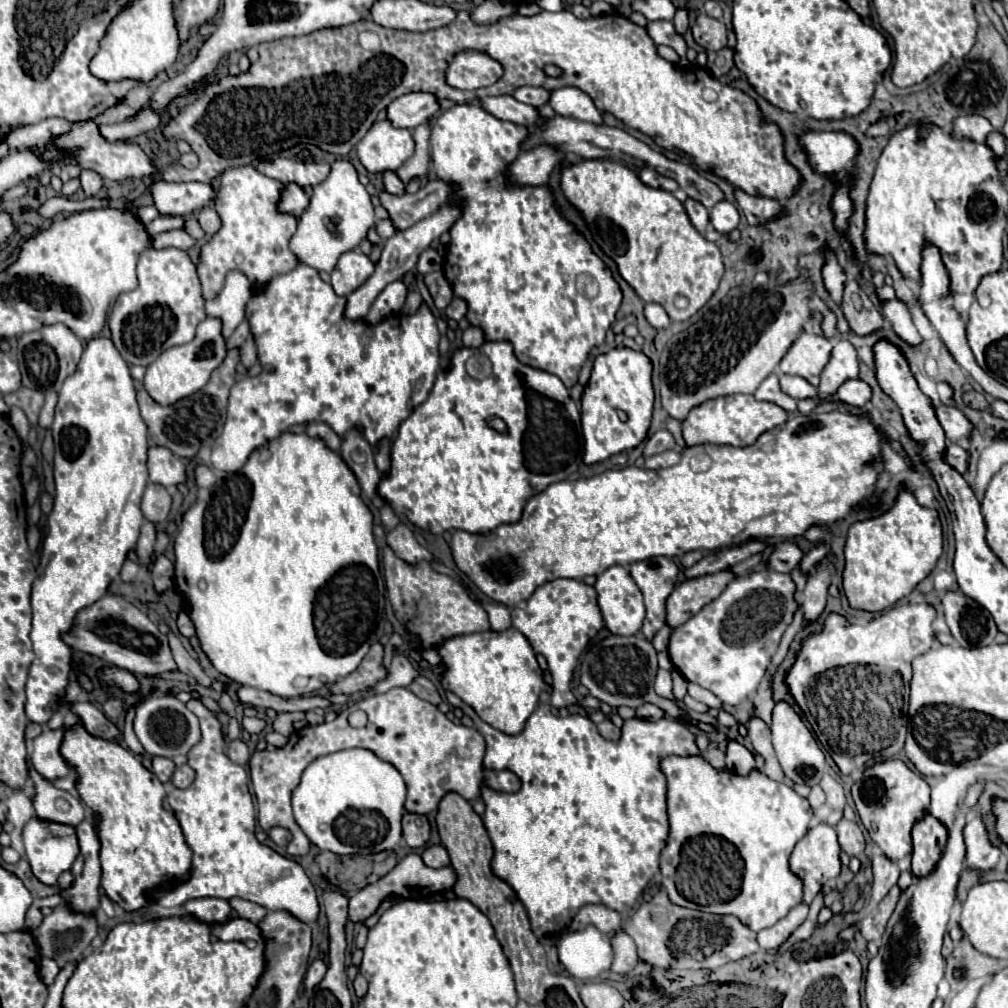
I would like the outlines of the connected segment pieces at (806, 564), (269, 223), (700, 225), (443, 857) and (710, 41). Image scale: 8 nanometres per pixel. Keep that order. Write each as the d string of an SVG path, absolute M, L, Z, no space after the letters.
M818 546L806 553L800 562L800 568L803 573L811 572L827 554L829 550L826 546Z
M252 165L232 167L222 173L214 211L220 215L220 229L200 249L200 263L196 265L202 283L204 299L214 299L224 285L228 271L244 273L252 283L268 283L276 275L284 275L298 265L298 257L290 251L288 241L296 231L296 219L278 213L276 205L280 199L282 183L270 179Z
M690 197L684 201L684 209L686 209L692 225L694 225L700 233L704 233L704 231L706 231L706 225L708 225L708 209L706 209L702 203L698 203L698 201L690 199Z
M432 845L432 847L426 847L424 853L422 853L422 859L428 867L446 867L450 865L450 859L448 859L448 851L444 845Z
M700 13L694 27L692 27L694 39L698 45L702 45L708 53L720 51L726 47L726 27L722 21L708 17L706 13Z

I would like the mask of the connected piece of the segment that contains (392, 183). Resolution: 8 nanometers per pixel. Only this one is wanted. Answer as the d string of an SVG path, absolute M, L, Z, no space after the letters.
M384 171L384 187L386 191L394 193L394 195L402 195L404 193L404 183L398 179L398 175L394 171Z

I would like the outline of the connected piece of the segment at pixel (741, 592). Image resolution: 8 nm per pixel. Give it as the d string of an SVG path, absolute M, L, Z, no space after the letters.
M762 569L746 577L732 579L718 599L704 605L700 613L696 613L684 625L672 631L668 643L668 655L674 667L682 673L686 681L698 683L700 687L720 697L724 705L740 705L752 693L756 693L762 675L766 673L766 667L770 665L770 659L778 649L780 637L784 635L786 627L792 623L792 617L798 609L794 593L796 593L796 583L792 581L790 573Z

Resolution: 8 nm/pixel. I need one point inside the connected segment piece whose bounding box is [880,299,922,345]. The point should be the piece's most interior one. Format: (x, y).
(896, 312)

